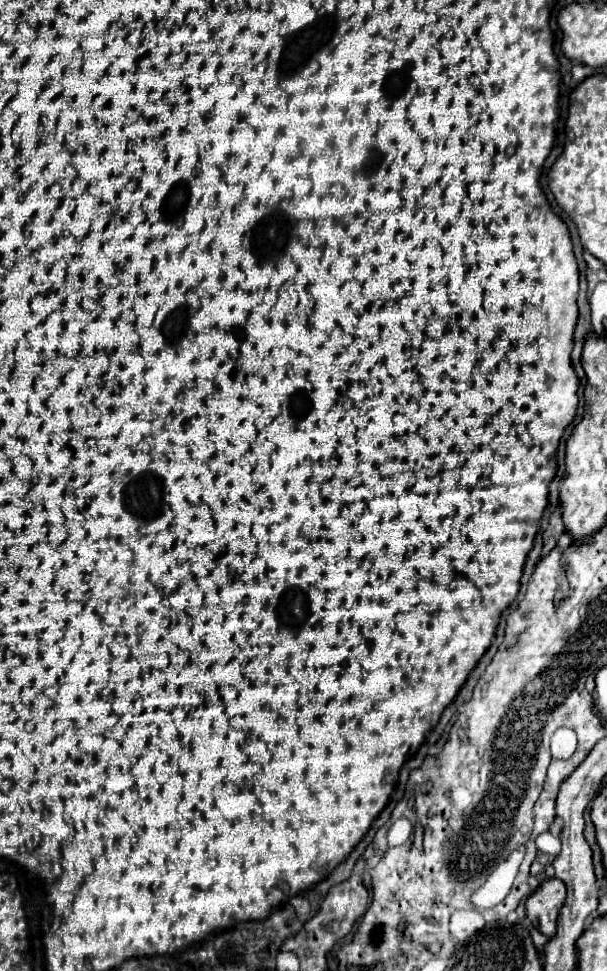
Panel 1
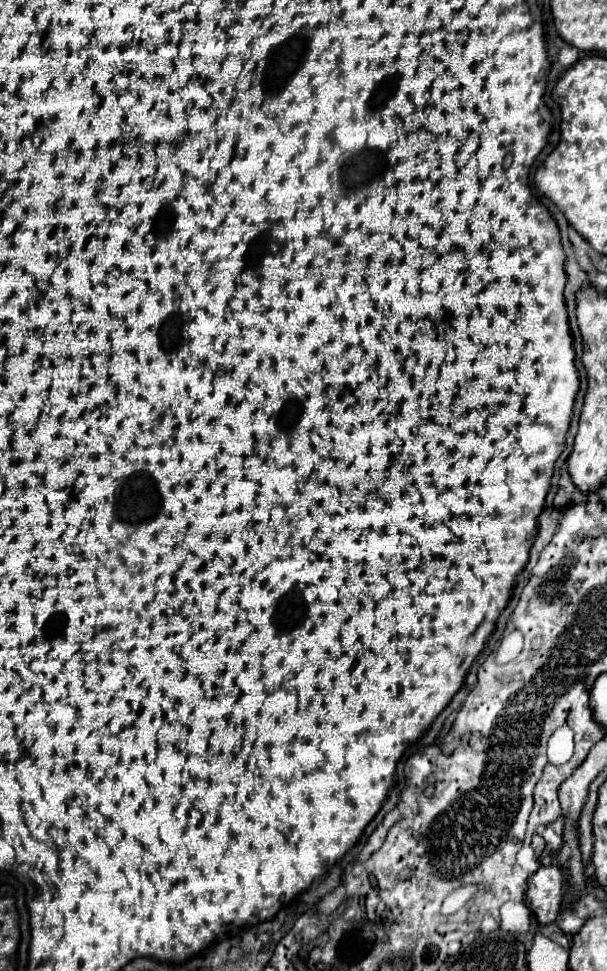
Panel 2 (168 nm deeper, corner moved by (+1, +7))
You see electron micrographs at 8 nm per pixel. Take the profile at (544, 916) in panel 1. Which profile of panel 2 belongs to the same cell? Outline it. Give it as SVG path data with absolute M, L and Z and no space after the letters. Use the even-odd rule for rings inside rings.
M542 865L530 879L526 901L540 925L556 921L562 909L562 869L558 865Z

